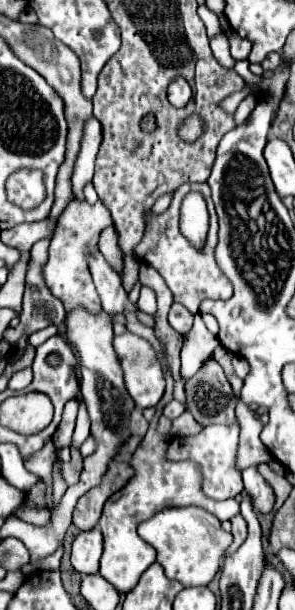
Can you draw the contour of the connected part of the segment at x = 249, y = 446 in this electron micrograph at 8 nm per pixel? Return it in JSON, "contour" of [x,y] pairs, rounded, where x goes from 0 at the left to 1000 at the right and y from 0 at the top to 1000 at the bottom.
{"contour":[[[776,616],[776,630],[790,643],[803,646],[803,689],[817,695],[817,725],[797,751],[797,767],[824,770],[831,764],[871,764],[885,757],[905,757],[919,744],[898,738],[892,725],[878,721],[878,711],[892,705],[892,692],[858,682],[844,666],[824,666],[824,656],[810,652],[810,643],[824,636],[824,623],[803,616]]]}

